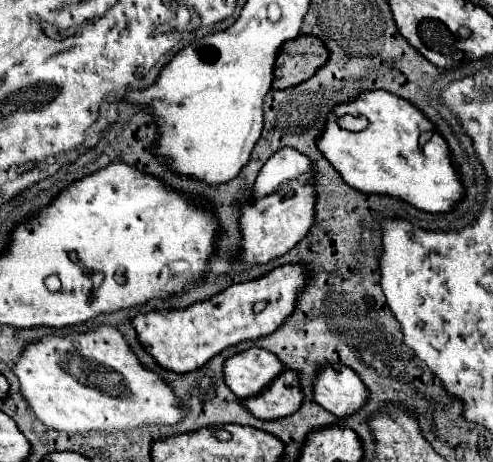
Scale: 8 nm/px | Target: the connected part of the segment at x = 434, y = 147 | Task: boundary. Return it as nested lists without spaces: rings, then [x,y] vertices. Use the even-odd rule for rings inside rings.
[[[371,91],[355,99],[355,103],[335,107],[317,147],[327,155],[329,163],[341,173],[341,177],[361,193],[389,195],[425,213],[449,213],[465,197],[463,179],[453,165],[449,145],[437,127],[413,103],[387,91]],[[345,113],[367,117],[369,127],[359,133],[341,129],[337,117]]]

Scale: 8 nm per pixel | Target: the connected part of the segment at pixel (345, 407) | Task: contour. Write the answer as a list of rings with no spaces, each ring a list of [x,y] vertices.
[[[343,365],[325,367],[315,381],[315,401],[339,419],[355,415],[367,405],[369,391],[361,377]]]

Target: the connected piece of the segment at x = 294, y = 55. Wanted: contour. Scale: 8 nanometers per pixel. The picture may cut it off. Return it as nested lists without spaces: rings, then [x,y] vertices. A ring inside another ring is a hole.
[[[299,35],[287,41],[275,59],[273,89],[287,89],[313,77],[329,61],[329,51],[315,35]]]

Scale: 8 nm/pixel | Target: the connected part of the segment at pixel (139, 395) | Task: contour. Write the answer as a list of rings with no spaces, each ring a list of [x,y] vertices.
[[[99,325],[89,333],[73,335],[73,337],[45,337],[39,343],[31,343],[19,363],[15,365],[15,373],[21,383],[21,393],[25,395],[29,409],[51,429],[67,431],[67,433],[89,433],[89,431],[133,431],[147,425],[157,427],[173,427],[187,417],[187,411],[181,405],[181,399],[175,395],[175,389],[169,381],[143,365],[137,353],[131,349],[129,341],[123,333],[111,325]]]

